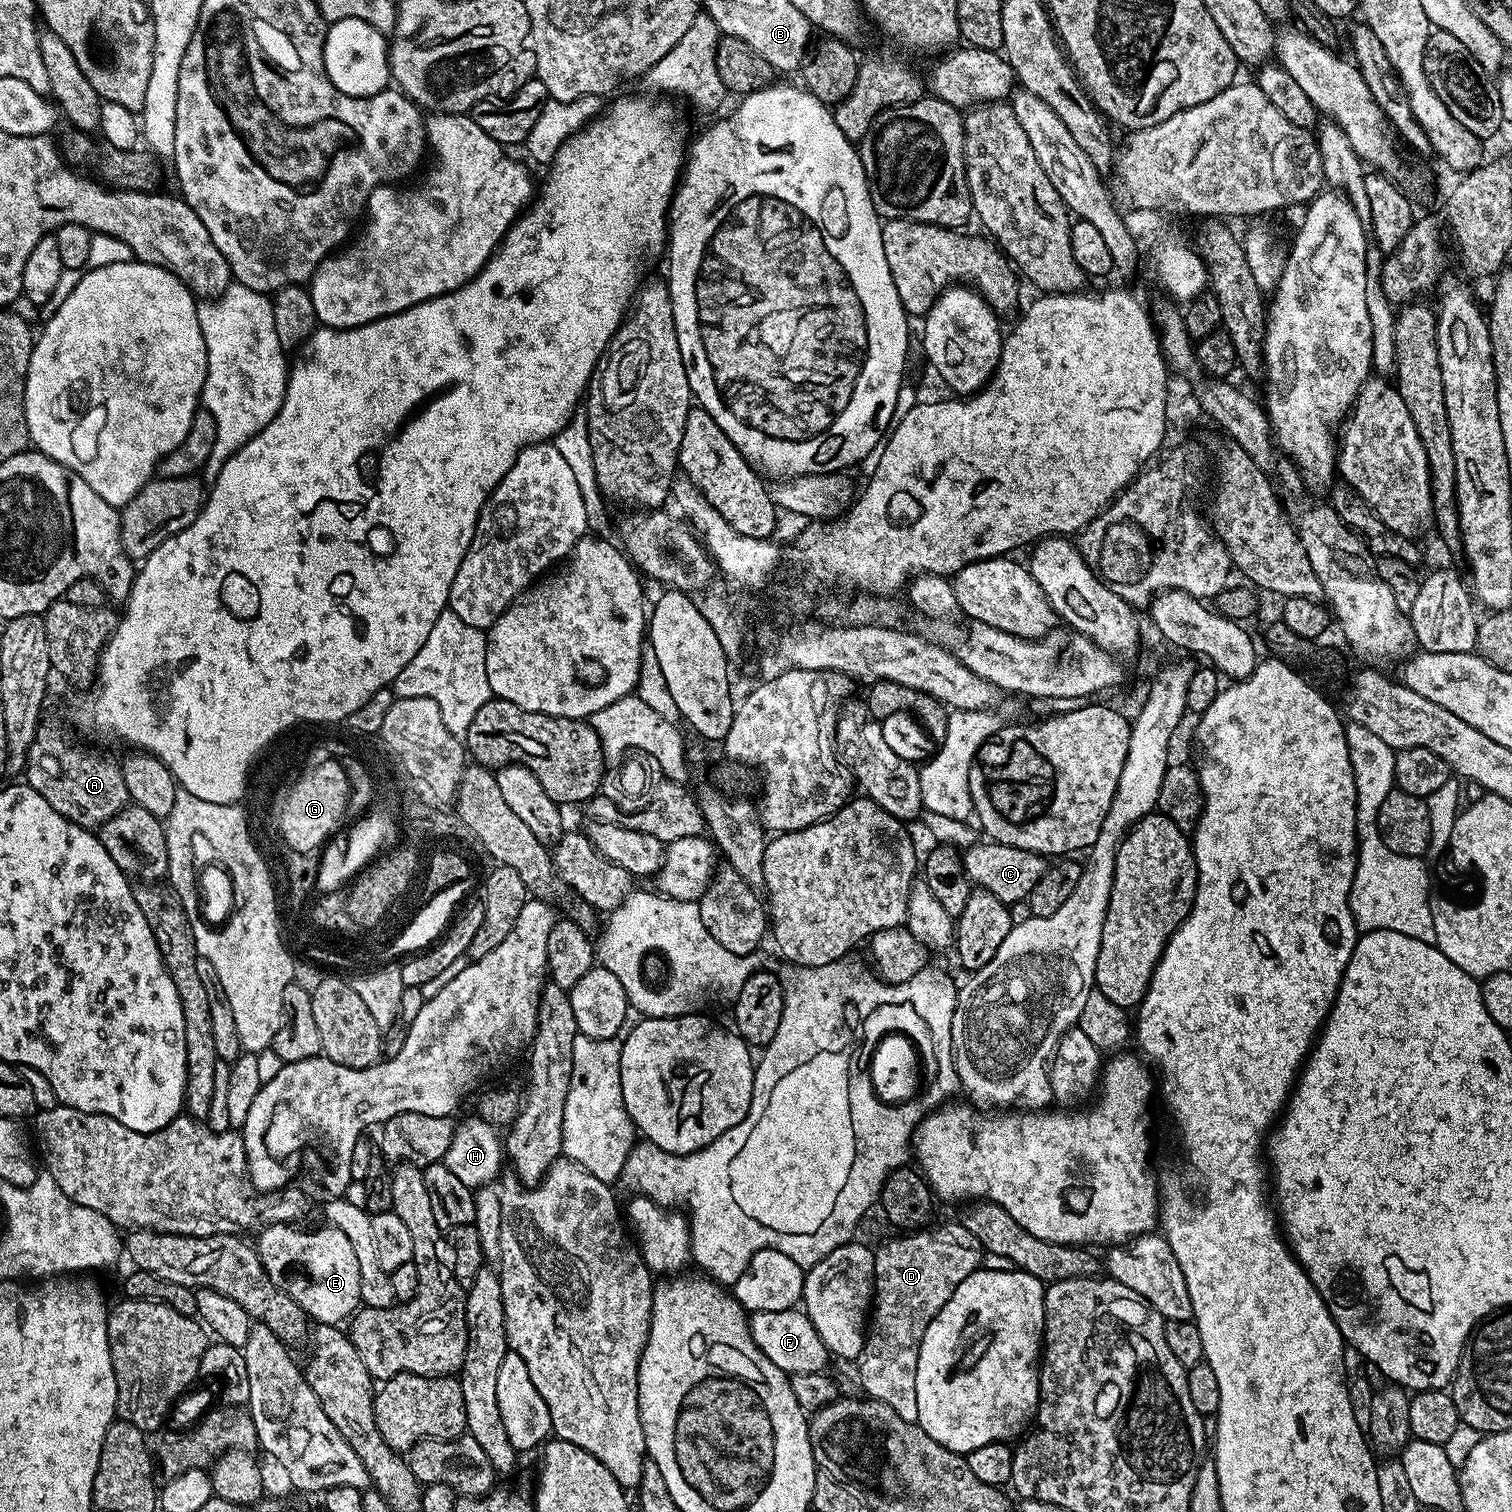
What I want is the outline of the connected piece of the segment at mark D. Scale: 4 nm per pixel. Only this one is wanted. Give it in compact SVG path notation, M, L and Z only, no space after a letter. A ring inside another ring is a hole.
M963 1223L944 1224L941 1228L929 1227L927 1230L912 1230L900 1234L897 1240L881 1243L875 1249L874 1262L875 1295L871 1303L870 1319L867 1321L867 1335L864 1337L858 1365L860 1365L860 1384L871 1399L882 1402L911 1424L918 1418L918 1398L916 1397L916 1375L918 1374L918 1354L926 1326L950 1302L950 1294L958 1290L961 1282L966 1282L970 1274L981 1267L982 1249L978 1238L964 1228Z

